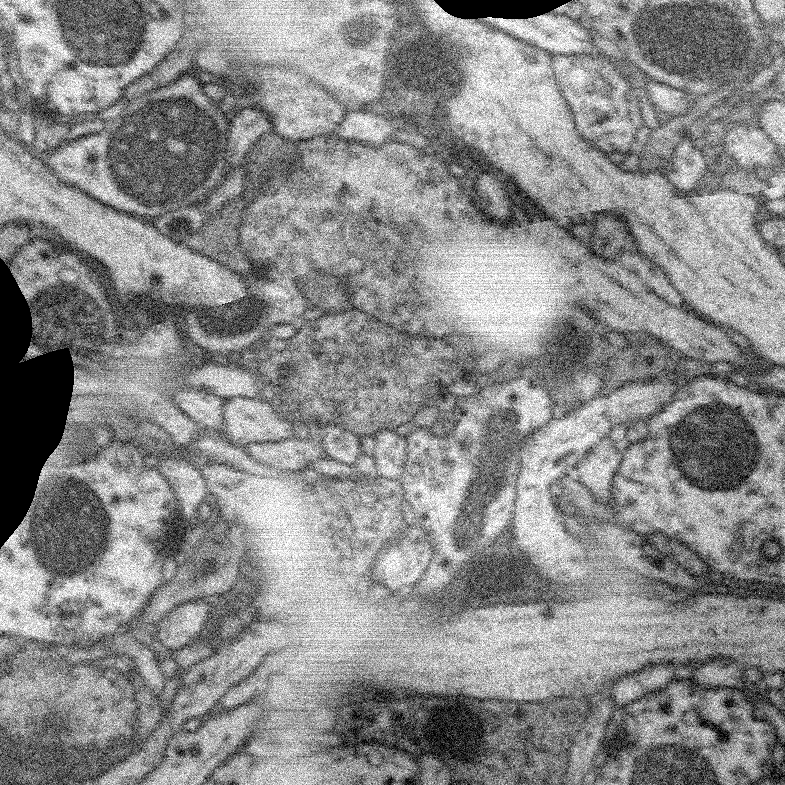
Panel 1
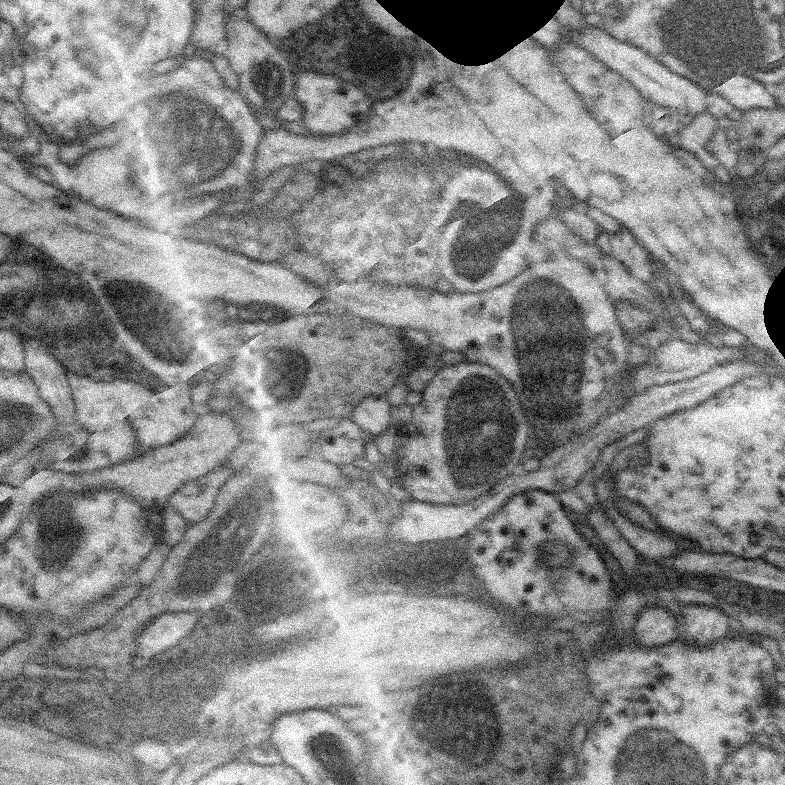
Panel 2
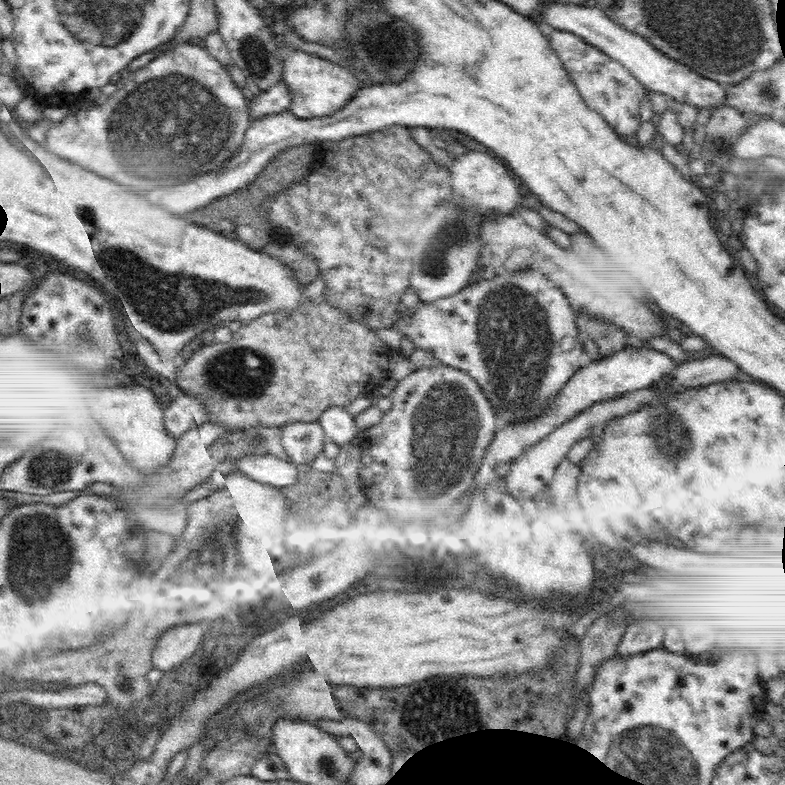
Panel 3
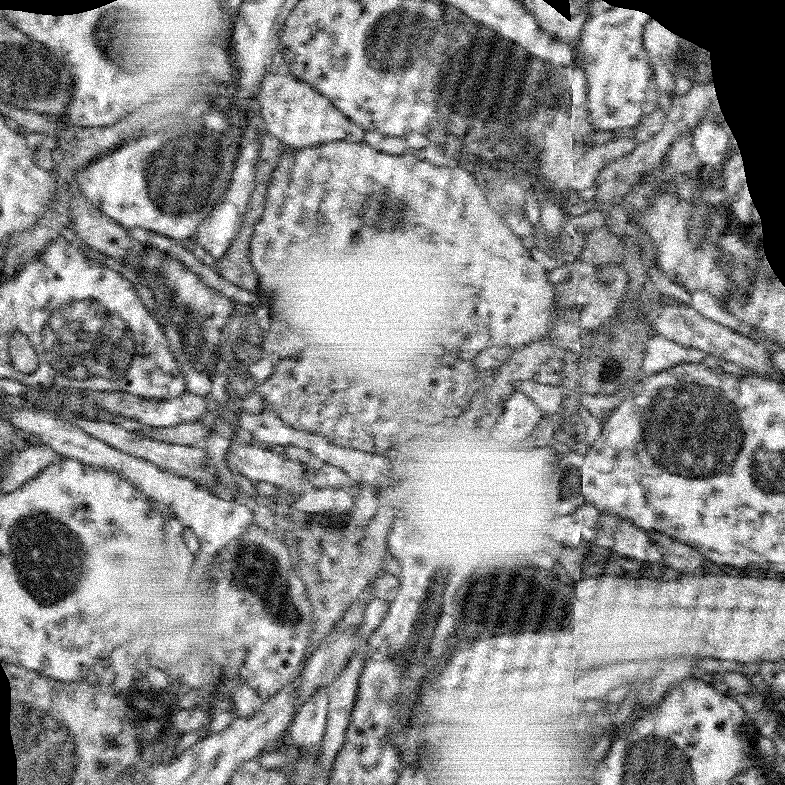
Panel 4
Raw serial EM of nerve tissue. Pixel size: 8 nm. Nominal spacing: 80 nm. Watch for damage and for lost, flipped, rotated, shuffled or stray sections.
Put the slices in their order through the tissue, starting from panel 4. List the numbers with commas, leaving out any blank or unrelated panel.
4, 1, 3, 2

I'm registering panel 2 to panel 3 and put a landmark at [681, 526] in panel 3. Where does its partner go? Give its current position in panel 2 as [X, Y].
[690, 532]

